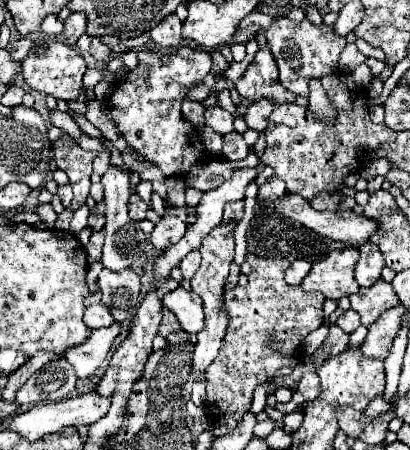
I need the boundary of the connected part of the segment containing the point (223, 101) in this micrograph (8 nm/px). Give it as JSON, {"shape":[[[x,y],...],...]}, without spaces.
{"shape":[[[222,90],[222,92],[218,94],[218,106],[224,108],[224,110],[230,110],[234,118],[242,118],[242,114],[238,112],[238,108],[232,104],[232,98],[230,98],[230,92],[228,92],[228,90]]]}

